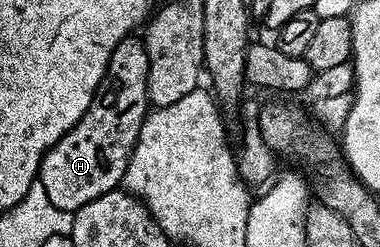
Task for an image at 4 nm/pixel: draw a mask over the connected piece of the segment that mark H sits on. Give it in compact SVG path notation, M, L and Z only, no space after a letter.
M130 37L115 45L115 53L111 53L111 61L87 113L83 113L77 124L41 159L39 181L43 189L47 189L47 197L51 197L51 205L74 212L87 205L87 201L95 201L95 197L103 197L103 193L118 190L125 178L129 155L137 143L139 129L150 110L147 93L147 49L140 38Z

